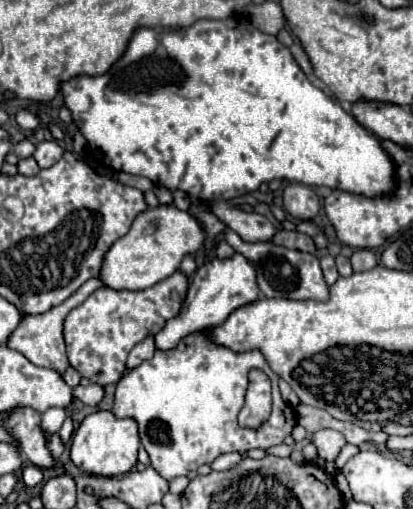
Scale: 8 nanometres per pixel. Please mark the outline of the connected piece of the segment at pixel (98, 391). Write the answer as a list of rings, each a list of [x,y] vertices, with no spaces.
[[[91,383],[91,385],[87,385],[87,387],[79,385],[79,387],[73,389],[73,395],[75,395],[77,399],[81,399],[81,401],[83,401],[85,405],[89,405],[89,407],[97,407],[97,405],[101,403],[103,395],[105,395],[105,387],[97,385],[97,383]]]

